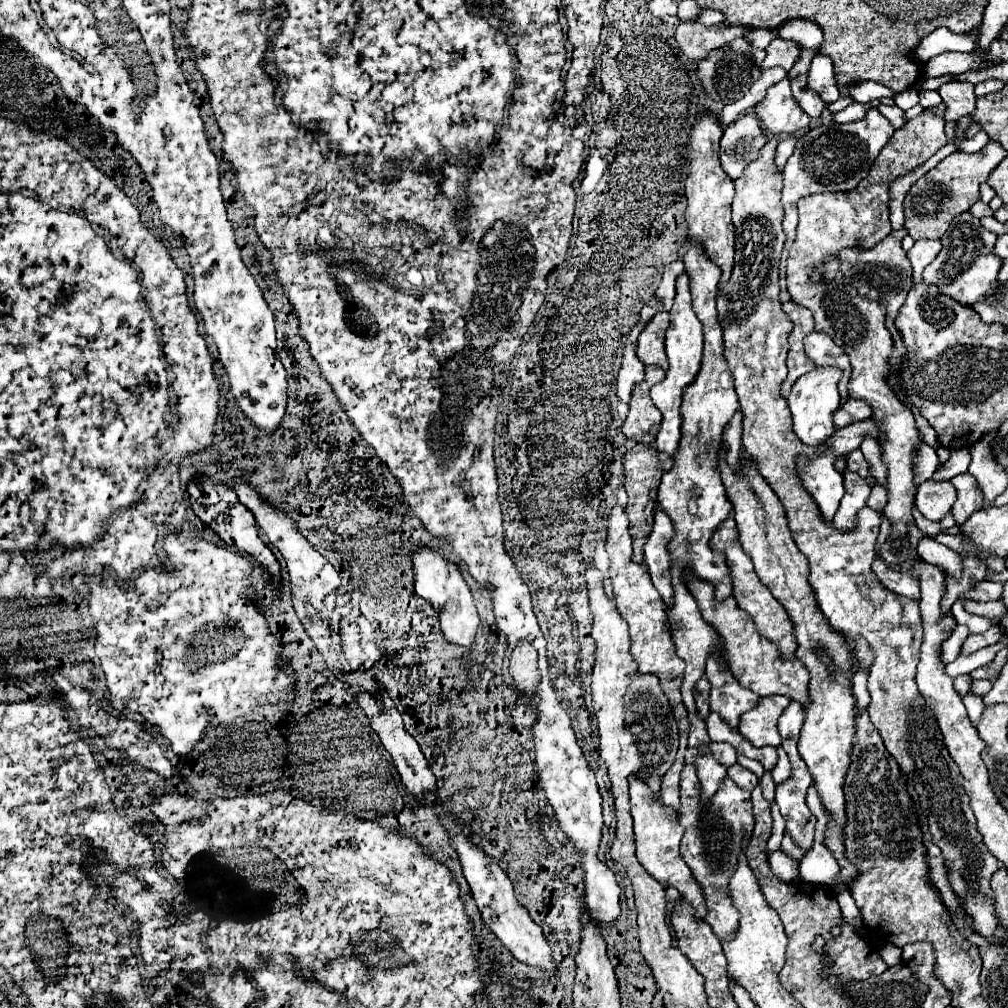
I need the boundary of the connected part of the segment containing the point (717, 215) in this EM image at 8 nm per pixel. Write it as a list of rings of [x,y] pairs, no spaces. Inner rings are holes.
[[[701,113],[691,135],[689,135],[689,149],[691,149],[691,171],[687,177],[687,211],[685,211],[685,223],[687,223],[687,239],[691,243],[701,243],[705,255],[711,263],[721,267],[721,283],[719,287],[725,287],[733,273],[733,255],[735,255],[735,227],[731,223],[731,201],[735,195],[733,181],[725,175],[725,171],[719,165],[719,141],[721,141],[721,125],[715,115]]]

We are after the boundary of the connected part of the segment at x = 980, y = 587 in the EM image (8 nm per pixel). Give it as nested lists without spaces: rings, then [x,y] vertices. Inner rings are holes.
[[[981,581],[973,591],[967,591],[963,597],[969,597],[973,601],[995,601],[1001,599],[1003,595],[1003,585],[1001,583],[991,583],[991,581]]]

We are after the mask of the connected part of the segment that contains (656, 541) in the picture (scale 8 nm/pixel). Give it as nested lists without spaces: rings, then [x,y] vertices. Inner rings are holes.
[[[655,509],[655,525],[645,543],[645,565],[663,601],[671,599],[671,579],[667,579],[667,535],[671,535],[671,521]]]

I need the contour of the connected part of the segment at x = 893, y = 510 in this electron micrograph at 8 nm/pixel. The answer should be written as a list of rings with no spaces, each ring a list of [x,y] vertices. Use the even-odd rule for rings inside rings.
[[[943,103],[933,109],[925,109],[915,119],[907,121],[901,129],[893,133],[889,143],[881,149],[871,171],[855,191],[847,193],[817,193],[803,197],[799,207],[799,225],[797,237],[789,249],[787,257],[787,291],[791,301],[807,307],[815,317],[815,331],[831,335],[831,339],[849,355],[851,361],[851,381],[849,381],[849,397],[861,399],[871,405],[873,415],[871,421],[879,433],[879,449],[881,459],[887,467],[887,497],[889,503],[883,509],[883,515],[889,519],[891,533],[887,541],[881,545],[881,559],[889,565],[901,565],[909,559],[913,551],[909,545],[909,525],[913,523],[913,503],[917,493],[915,483],[915,457],[917,445],[921,443],[921,435],[917,431],[913,413],[905,407],[895,391],[889,385],[891,371],[891,355],[893,355],[893,339],[889,329],[885,327],[885,309],[881,303],[859,295],[853,285],[847,285],[843,273],[839,269],[839,251],[845,247],[875,247],[885,235],[891,233],[889,223],[889,187],[895,179],[911,173],[921,167],[935,155],[943,145],[949,143],[945,135],[943,121],[945,107]],[[815,267],[821,267],[821,281],[811,283],[811,275]],[[893,541],[901,541],[899,553],[893,551]]]

